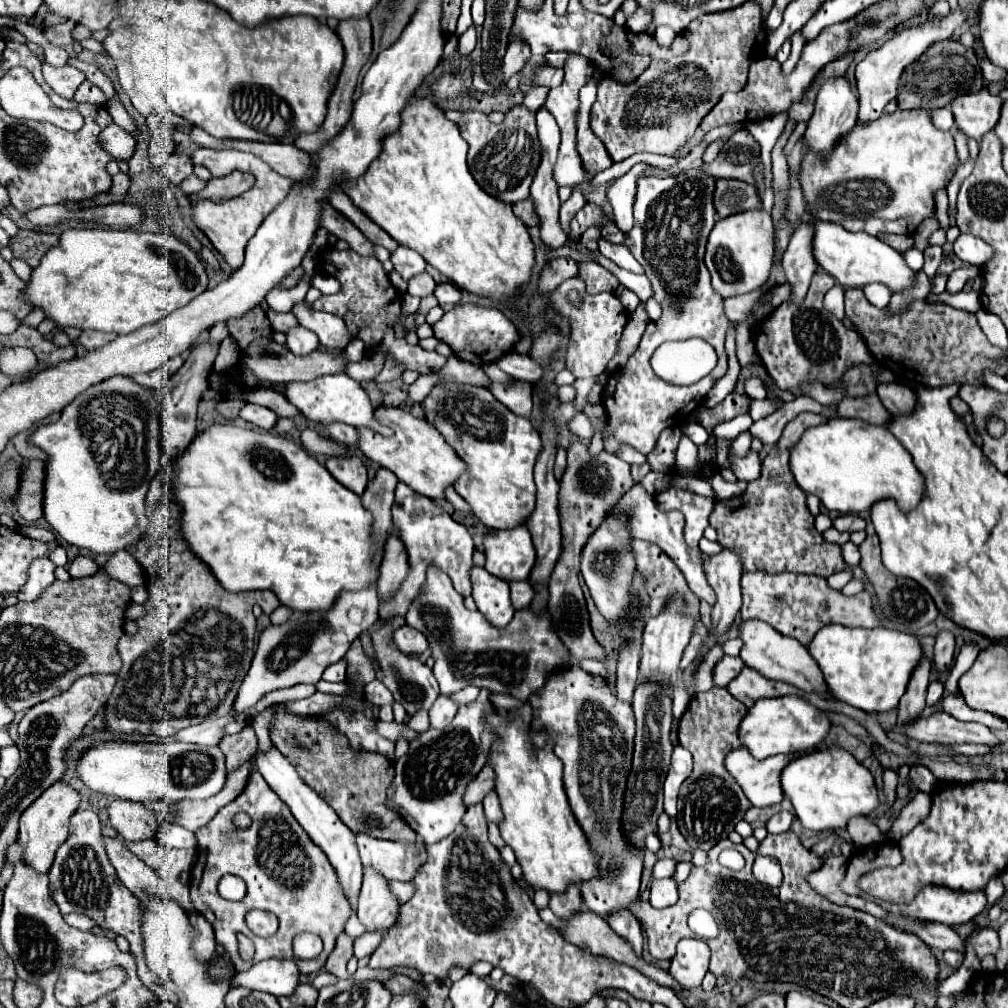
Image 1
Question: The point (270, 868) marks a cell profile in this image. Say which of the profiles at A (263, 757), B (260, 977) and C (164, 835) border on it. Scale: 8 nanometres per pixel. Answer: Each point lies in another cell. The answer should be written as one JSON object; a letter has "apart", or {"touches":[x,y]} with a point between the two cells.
{"A":{"touches":[307,833]},"B":{"touches":[271,958]},"C":{"touches":[196,840]}}

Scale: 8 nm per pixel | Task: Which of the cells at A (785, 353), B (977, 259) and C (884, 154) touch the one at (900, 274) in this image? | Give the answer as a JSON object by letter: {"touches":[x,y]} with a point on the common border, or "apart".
{"A":{"touches":[830,276]},"B":"apart","C":{"touches":[846,227]}}

